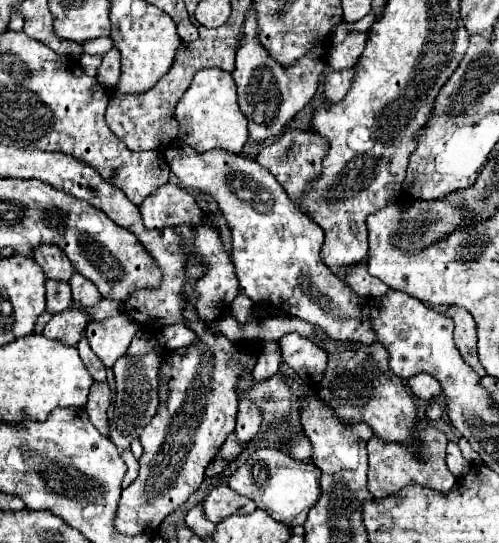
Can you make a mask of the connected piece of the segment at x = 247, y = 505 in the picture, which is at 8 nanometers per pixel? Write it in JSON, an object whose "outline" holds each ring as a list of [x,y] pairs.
{"outline":[[[226,484],[214,486],[204,498],[202,508],[204,508],[204,516],[214,524],[222,522],[226,516],[232,514],[252,514],[254,510],[258,510],[258,506],[252,500],[236,494]]]}

